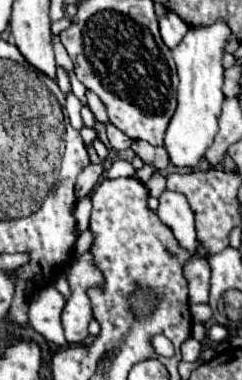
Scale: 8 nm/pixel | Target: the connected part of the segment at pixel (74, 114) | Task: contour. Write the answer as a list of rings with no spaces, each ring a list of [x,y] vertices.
[[[67,92],[67,112],[69,112],[69,120],[71,120],[71,126],[75,130],[79,130],[83,126],[83,120],[81,120],[81,102],[79,98],[73,94],[73,92]]]

